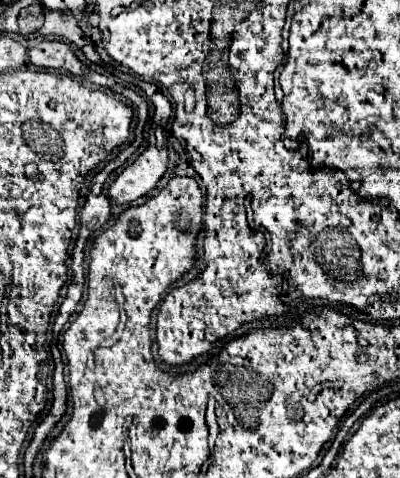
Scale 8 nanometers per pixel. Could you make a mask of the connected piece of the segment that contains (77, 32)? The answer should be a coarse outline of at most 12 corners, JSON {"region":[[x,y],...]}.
{"region":[[46,9],[40,35],[87,44],[72,11]]}

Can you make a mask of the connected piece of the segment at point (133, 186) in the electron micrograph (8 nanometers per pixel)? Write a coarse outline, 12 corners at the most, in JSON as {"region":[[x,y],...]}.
{"region":[[148,143],[108,187],[116,203],[152,191],[168,165],[166,147]]}

